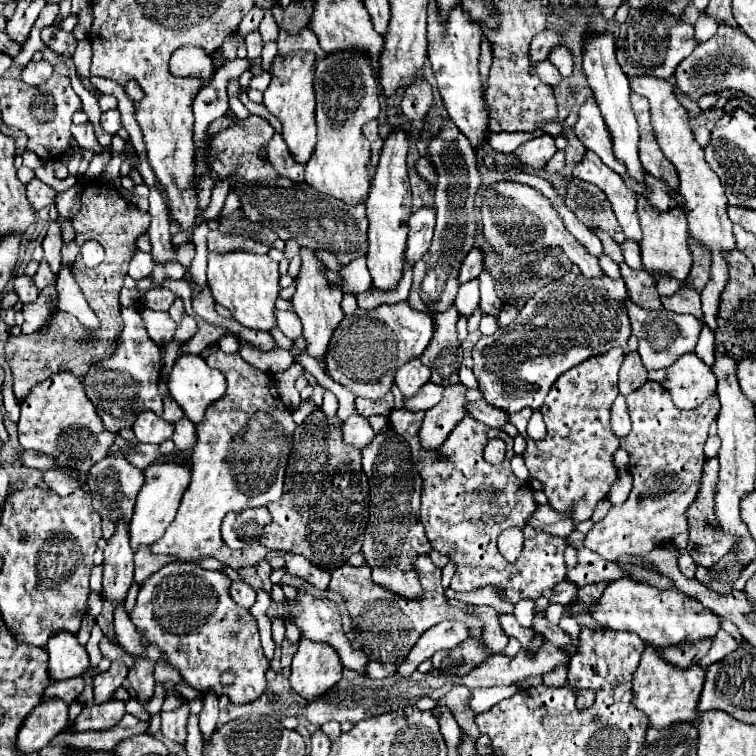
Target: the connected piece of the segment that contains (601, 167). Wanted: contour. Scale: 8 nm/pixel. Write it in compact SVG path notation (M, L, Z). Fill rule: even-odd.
M590 150L586 152L584 160L576 164L572 176L596 184L610 200L610 206L616 214L616 220L618 220L624 236L628 240L634 240L634 242L642 240L642 230L640 230L640 222L638 222L638 214L636 214L638 196L632 190L628 190L622 176L618 176L614 170L610 170Z

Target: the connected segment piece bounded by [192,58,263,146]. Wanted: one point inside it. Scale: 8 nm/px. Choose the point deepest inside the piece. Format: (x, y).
(212, 102)

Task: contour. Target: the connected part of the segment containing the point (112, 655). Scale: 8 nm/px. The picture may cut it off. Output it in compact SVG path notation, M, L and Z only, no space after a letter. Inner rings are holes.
M106 636L100 640L100 652L102 652L102 656L104 658L108 658L110 662L122 662L122 664L126 664L130 670L134 668L134 658L130 656L130 654L126 654L120 646L116 646L116 644L112 644Z

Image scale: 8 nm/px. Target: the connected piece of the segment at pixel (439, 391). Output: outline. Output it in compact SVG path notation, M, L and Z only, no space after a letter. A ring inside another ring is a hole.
M432 382L424 384L412 398L404 398L404 408L418 412L418 410L428 410L432 406L436 406L438 400L442 400L444 388L442 386L434 386Z

